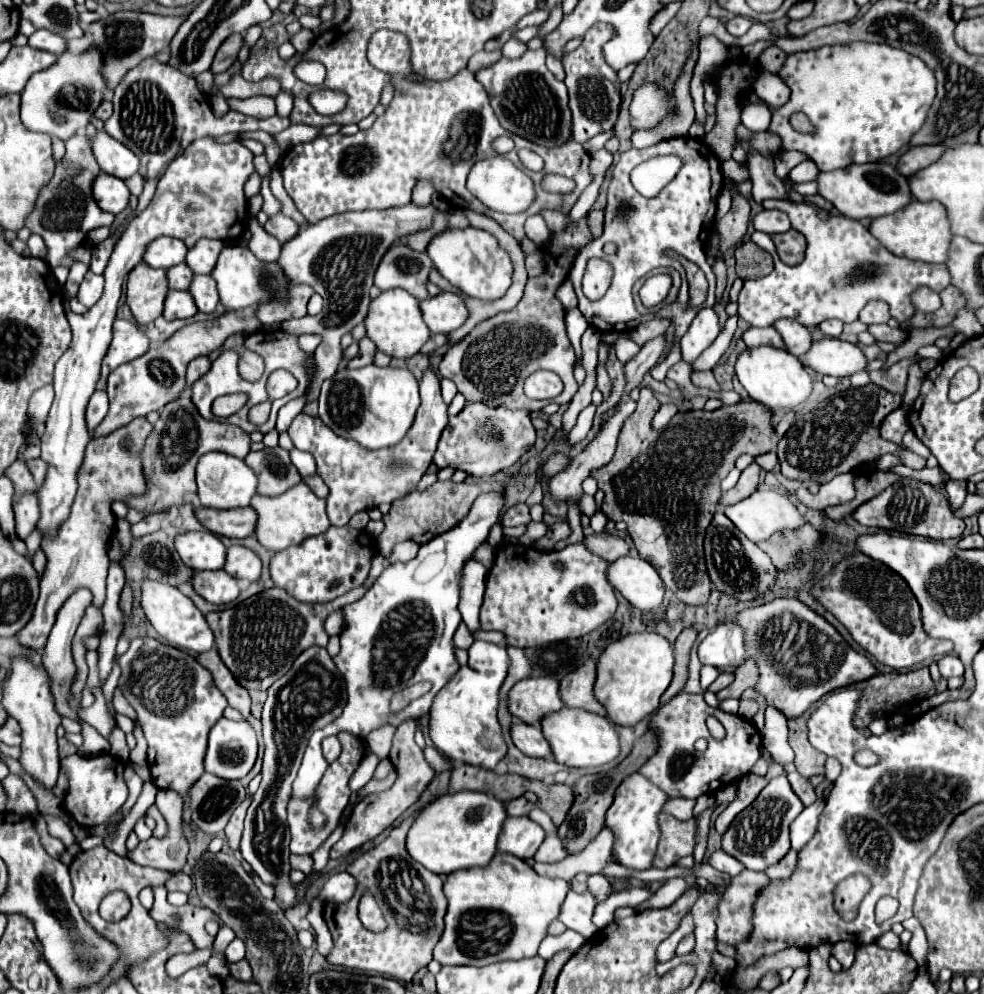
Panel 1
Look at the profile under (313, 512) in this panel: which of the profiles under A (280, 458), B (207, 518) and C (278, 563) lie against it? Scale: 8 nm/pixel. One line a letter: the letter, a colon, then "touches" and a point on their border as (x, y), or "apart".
A: touches (279, 494)
B: touches (257, 517)
C: touches (303, 539)

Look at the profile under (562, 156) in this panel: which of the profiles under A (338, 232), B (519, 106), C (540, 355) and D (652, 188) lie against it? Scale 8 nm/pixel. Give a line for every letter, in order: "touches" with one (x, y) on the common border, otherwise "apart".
A: touches (359, 210)
B: touches (490, 104)
C: touches (554, 210)
D: apart

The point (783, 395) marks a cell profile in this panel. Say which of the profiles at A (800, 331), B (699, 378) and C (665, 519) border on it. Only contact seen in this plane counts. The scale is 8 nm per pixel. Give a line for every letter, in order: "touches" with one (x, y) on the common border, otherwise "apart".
A: touches (792, 353)
B: apart
C: touches (761, 403)

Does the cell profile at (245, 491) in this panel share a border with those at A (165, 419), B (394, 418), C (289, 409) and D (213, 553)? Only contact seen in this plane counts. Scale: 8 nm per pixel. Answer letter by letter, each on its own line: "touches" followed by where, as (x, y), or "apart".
A: touches (207, 453)
B: apart
C: apart
D: apart

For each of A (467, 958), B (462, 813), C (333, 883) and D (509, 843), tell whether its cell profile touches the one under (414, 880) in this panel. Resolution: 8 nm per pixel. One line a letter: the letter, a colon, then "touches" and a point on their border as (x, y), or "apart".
A: touches (443, 917)
B: touches (410, 854)
C: touches (354, 891)
D: apart

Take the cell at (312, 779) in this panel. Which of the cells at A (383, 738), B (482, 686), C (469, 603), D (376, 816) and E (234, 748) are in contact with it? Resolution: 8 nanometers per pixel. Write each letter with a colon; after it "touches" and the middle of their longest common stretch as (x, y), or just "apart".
A: touches (378, 727)
B: touches (442, 688)
C: touches (460, 589)
D: touches (405, 719)
E: apart

